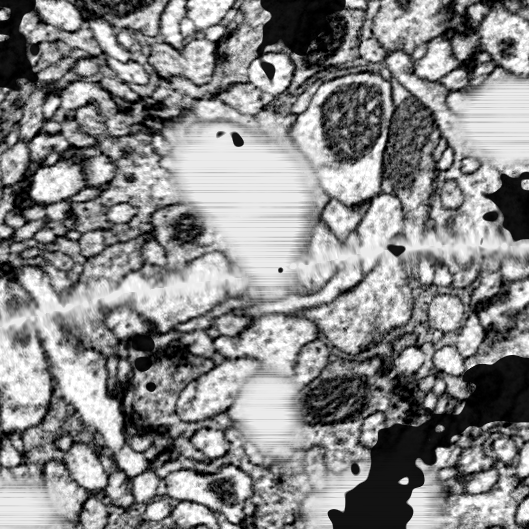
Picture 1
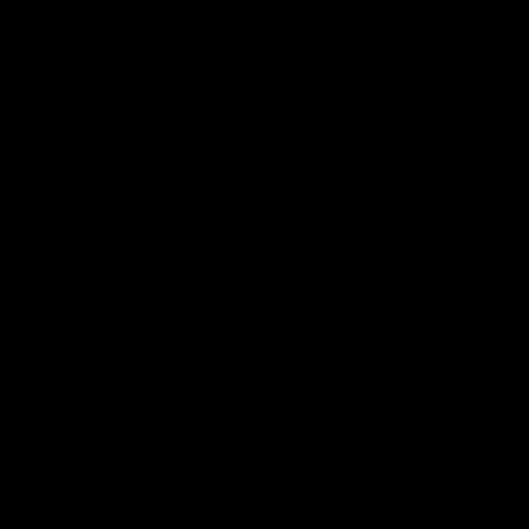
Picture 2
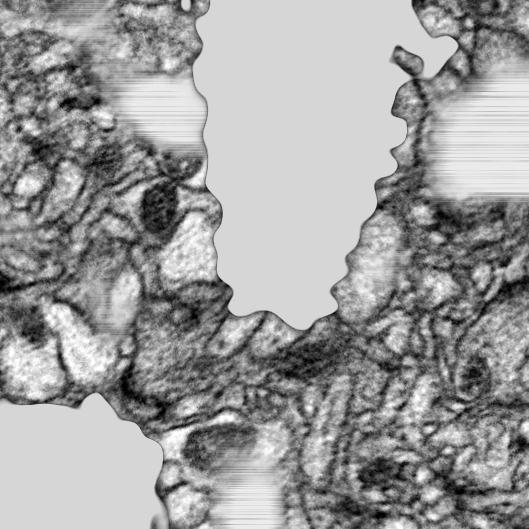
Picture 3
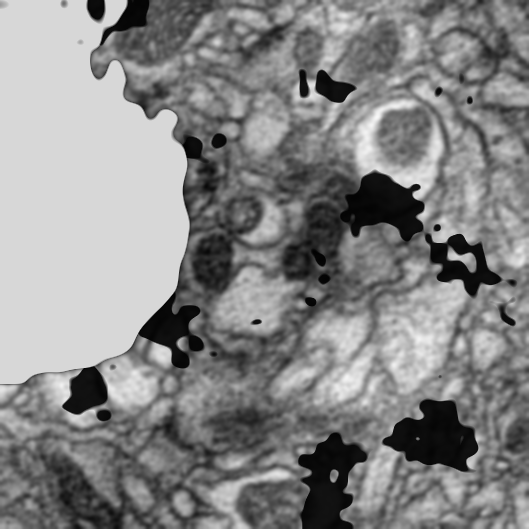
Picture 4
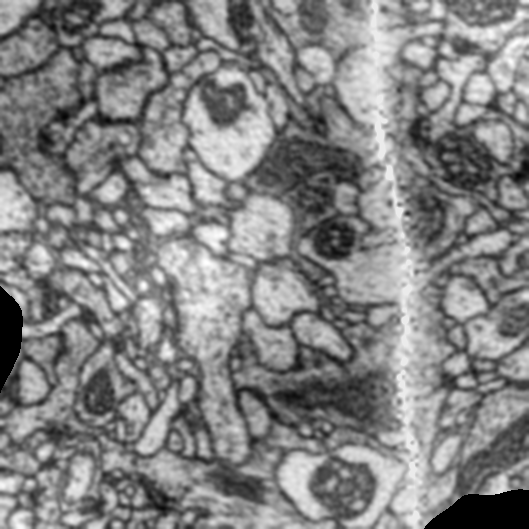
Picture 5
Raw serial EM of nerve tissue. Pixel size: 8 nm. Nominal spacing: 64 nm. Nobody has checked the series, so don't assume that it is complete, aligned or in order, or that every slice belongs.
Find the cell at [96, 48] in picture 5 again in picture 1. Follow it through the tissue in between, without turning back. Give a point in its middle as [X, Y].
[439, 60]

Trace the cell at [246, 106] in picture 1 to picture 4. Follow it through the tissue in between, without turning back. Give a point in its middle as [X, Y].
[313, 113]

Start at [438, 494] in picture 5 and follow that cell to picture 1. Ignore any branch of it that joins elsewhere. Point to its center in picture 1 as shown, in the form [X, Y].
[93, 517]

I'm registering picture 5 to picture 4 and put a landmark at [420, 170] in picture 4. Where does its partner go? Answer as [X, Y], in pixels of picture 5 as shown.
[209, 141]

